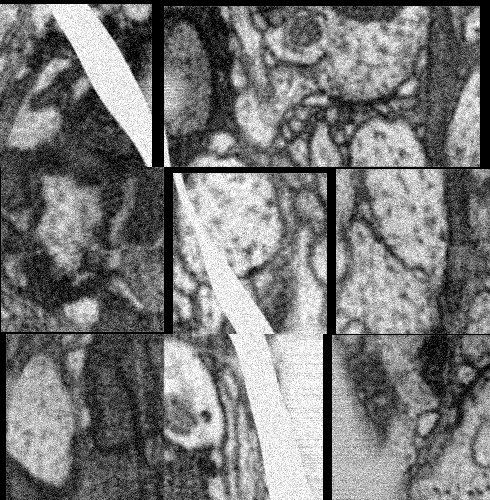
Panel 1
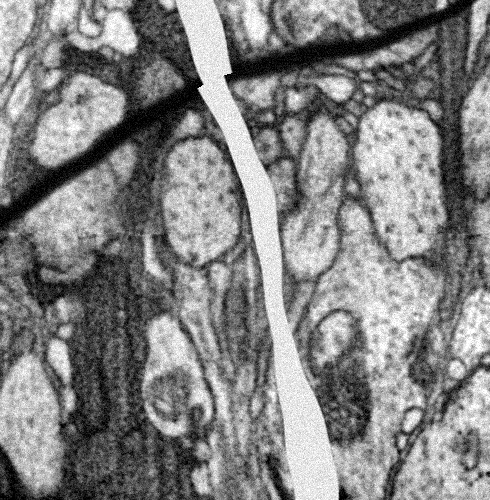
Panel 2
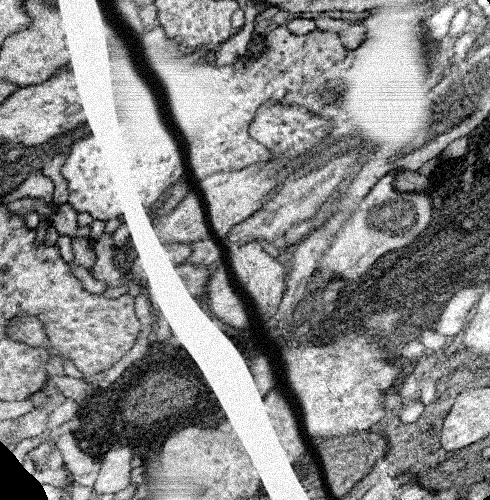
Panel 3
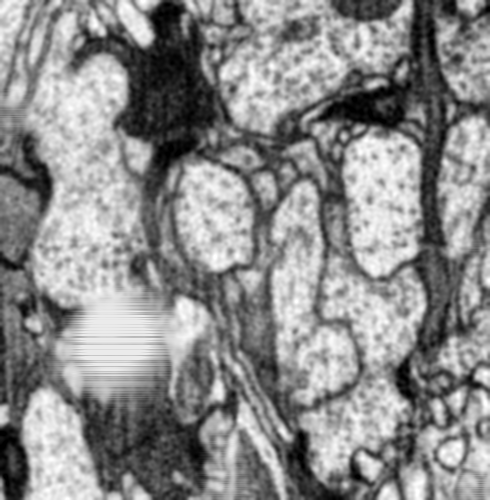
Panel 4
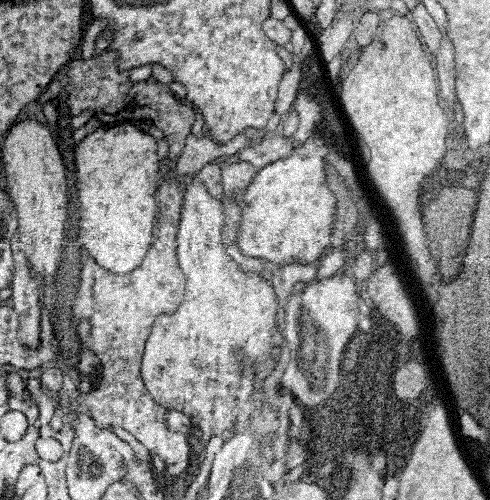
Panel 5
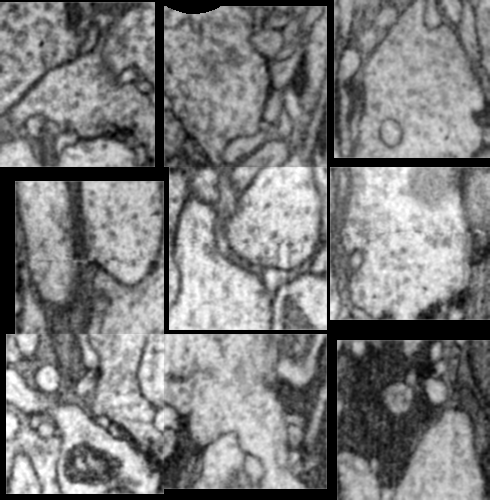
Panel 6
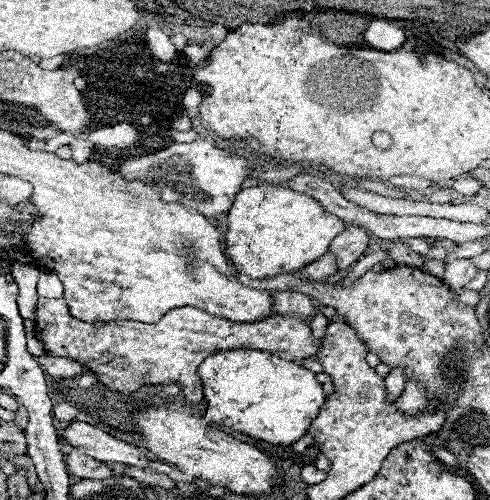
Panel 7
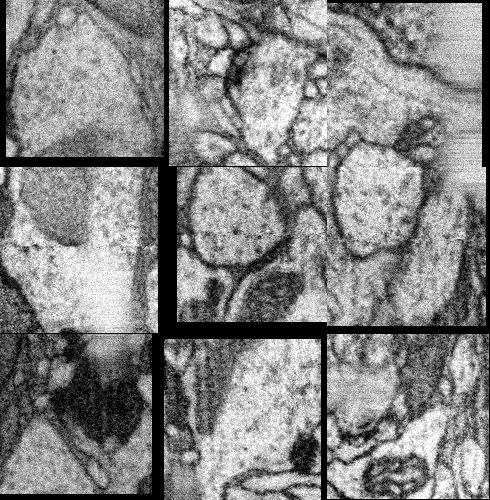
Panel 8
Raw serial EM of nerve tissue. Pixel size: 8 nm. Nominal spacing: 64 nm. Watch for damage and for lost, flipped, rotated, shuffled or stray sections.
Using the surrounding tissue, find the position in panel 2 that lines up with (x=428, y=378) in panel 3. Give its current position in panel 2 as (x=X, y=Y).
(x=22, y=318)

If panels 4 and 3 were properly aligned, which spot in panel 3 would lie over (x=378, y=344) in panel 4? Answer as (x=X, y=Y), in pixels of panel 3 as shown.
(x=243, y=92)

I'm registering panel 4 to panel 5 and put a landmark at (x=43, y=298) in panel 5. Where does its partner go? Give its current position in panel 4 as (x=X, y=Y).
(x=452, y=301)

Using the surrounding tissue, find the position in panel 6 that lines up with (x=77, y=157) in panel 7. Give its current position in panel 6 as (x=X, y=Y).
(x=293, y=424)

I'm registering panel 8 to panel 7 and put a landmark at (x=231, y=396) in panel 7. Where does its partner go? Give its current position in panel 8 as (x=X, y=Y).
(x=385, y=220)

